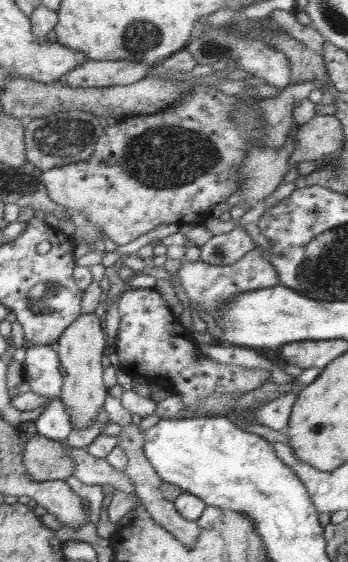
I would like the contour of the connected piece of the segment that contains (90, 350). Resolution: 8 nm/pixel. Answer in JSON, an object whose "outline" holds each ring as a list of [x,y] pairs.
{"outline":[[[94,312],[78,314],[77,319],[65,328],[54,345],[60,364],[65,367],[67,373],[63,376],[60,400],[71,419],[72,429],[87,429],[89,425],[93,425],[97,415],[104,411],[103,404],[108,393],[103,379],[104,367],[101,359],[107,352],[109,343],[111,342],[105,334],[103,319],[97,317]]]}

